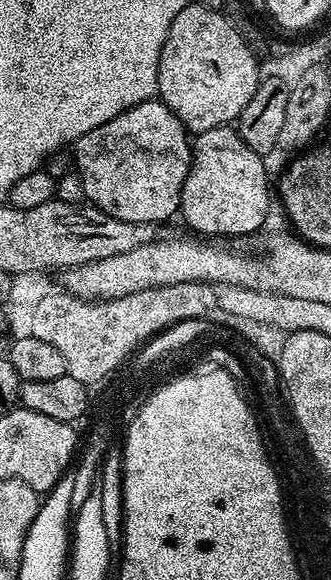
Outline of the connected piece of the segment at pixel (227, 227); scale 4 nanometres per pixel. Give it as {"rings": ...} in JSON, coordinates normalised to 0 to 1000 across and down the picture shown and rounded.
{"rings":[[[689,217],[680,221],[647,221],[644,224],[619,224],[598,229],[586,236],[583,253],[577,257],[577,291],[571,300],[559,307],[559,321],[553,322],[553,333],[541,336],[541,357],[547,360],[547,374],[580,393],[580,402],[598,403],[613,410],[674,410],[662,407],[746,407],[755,400],[770,400],[779,393],[792,395],[804,383],[804,364],[813,362],[813,355],[825,343],[825,324],[813,319],[813,305],[801,297],[801,286],[792,284],[792,267],[779,262],[767,262],[749,248],[722,236],[719,226],[707,219]]]}

